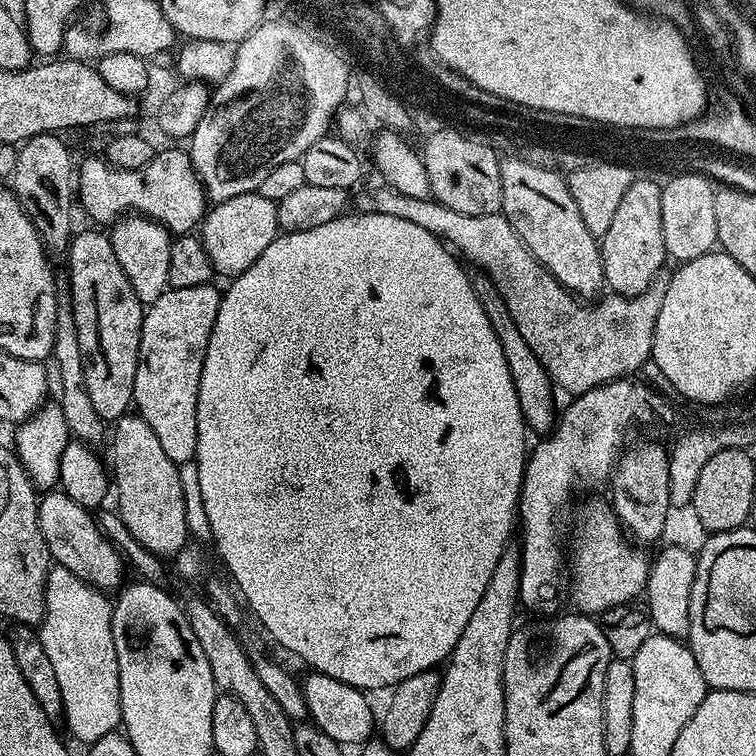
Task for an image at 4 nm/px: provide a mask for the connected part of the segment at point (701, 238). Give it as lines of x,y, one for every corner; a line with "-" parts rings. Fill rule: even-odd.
694,172
673,175
663,181
662,238
666,238
666,250
676,262
693,260
717,247
714,226
714,198
716,188
707,176

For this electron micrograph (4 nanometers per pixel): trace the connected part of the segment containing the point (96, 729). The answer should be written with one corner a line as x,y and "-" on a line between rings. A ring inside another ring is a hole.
59,566
49,567
48,583
44,586
44,597
46,598
46,610
44,611
44,621
38,625
38,633
41,644
46,655
50,658
51,665
54,666
55,677
58,678
58,687
62,692
62,702
64,703
63,719
68,720
68,728
72,731
72,736
76,740
81,740
84,746
91,746
99,742
102,737
111,732
117,731
121,727
122,717
120,715
120,679
118,678
118,654
114,650
114,634
112,633
112,605
111,599
107,600
105,593
101,589
92,587
78,574
70,574
70,570

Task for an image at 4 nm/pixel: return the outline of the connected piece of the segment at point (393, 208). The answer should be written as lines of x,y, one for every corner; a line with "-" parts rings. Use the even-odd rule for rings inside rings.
387,186
379,187
376,190
362,193
357,200
355,197
355,211
357,213
388,214
391,217
413,222
416,226
421,226
422,229
429,230
430,233
440,237
465,261
470,260
473,267
487,273
498,286
502,298
508,301
510,318
514,318
518,326
518,334
526,338
530,350
534,350
534,354
552,377
552,383
557,389
565,388
566,391
572,392
571,394
594,390
598,386
610,383
611,380
631,377
644,363
646,365
649,363
654,342
654,326
658,318
658,310
662,310
662,298
666,294
668,285
667,275
657,276
652,281
652,285
637,296
604,294
595,302
581,302
532,256
531,250
524,245
522,238
515,233
514,228
502,213
459,214
458,211
442,206
441,203
431,198
409,198

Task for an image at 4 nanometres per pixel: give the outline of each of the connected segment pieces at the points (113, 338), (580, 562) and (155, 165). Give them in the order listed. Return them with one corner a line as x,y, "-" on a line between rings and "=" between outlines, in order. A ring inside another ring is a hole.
82,232
73,235
68,245
67,279
71,284
73,300
74,326
77,327
79,349
82,352
82,369
85,371
85,384
90,394
94,411
105,422
115,422
120,416
133,407
134,374
138,370
138,354
140,353
140,331
146,311
145,305
134,294
130,286
130,278
122,274
122,266
118,266
118,258
114,258
114,246
107,235
100,232
=
594,501
585,510
584,517
577,522
576,533
572,536
572,552
570,548
570,592
572,588
572,600
580,607
577,609
584,614
599,614
619,604
633,603
639,597
636,595
639,592
641,595
648,587
650,556
643,551
647,552
643,547
633,543
621,528
620,519
613,511
611,503
=
183,147
157,151
152,160
138,170
115,168
104,158
90,159
94,160
78,168
78,204
90,219
108,226
121,216
147,216
172,234
191,233
203,221
206,215
204,186
192,169
192,157

